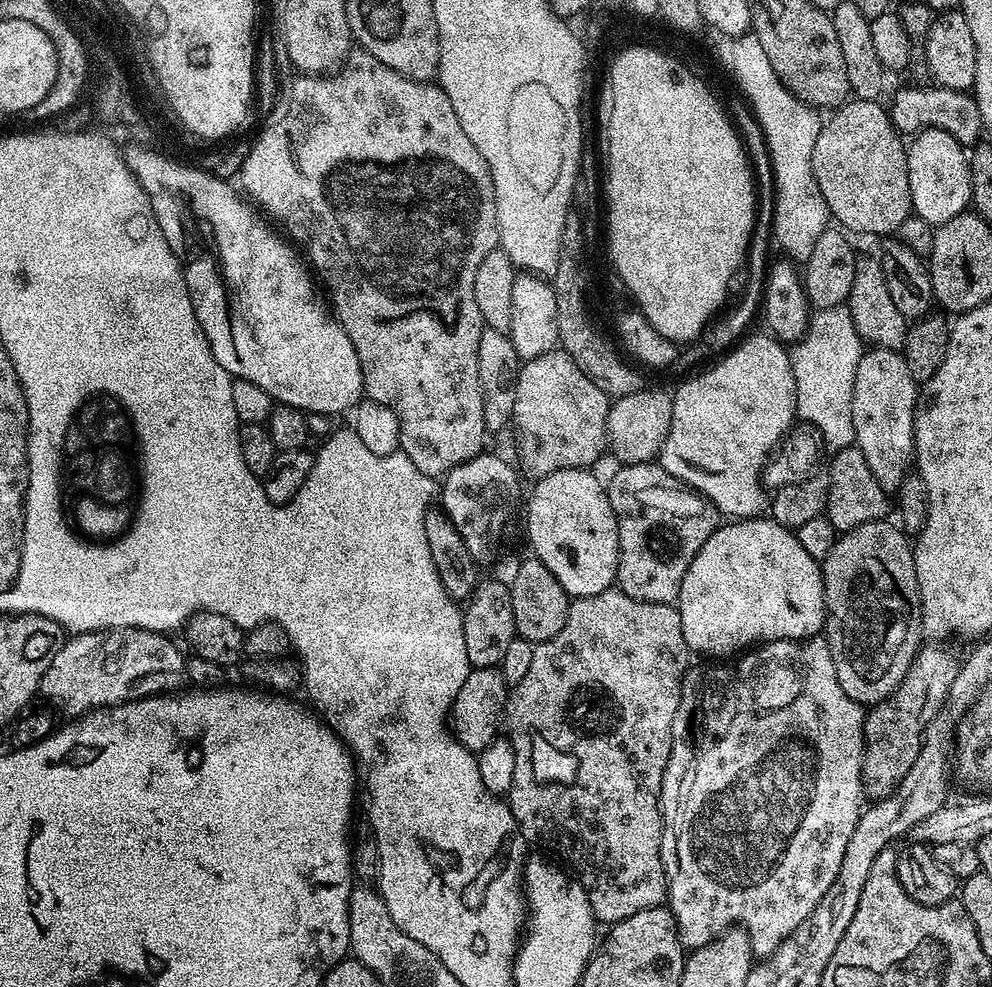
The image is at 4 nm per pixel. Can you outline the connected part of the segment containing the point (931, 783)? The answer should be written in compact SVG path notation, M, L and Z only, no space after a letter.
M925 739L920 745L918 758L907 771L906 776L899 784L897 791L890 796L885 796L870 804L861 813L850 841L846 844L845 853L842 856L842 865L838 870L838 877L831 884L824 895L822 902L811 912L808 923L808 932L826 932L836 934L832 940L839 944L842 935L853 921L854 913L858 908L858 899L862 894L862 886L866 884L870 869L878 854L884 852L891 844L890 842L911 833L912 828L920 821L924 821L931 814L945 807L948 798L948 784L950 788L950 772L945 747L939 739Z

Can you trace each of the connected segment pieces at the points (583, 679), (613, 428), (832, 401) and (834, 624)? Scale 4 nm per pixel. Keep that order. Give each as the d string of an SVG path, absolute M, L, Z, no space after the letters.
M619 587L607 588L593 596L573 599L568 605L566 626L549 640L543 640L534 647L534 659L530 662L530 673L522 682L511 687L508 700L504 704L502 717L506 736L512 741L514 750L513 784L506 793L506 803L511 808L516 827L525 841L537 836L548 848L553 848L562 859L568 860L573 868L575 879L588 896L593 917L604 926L611 926L638 914L638 910L659 907L662 900L657 897L656 876L663 875L660 844L663 842L663 814L660 811L660 787L663 785L664 772L671 758L671 723L679 708L680 689L684 683L684 673L689 671L688 656L690 649L682 634L682 618L679 607L670 604L655 604L645 600L630 598Z
M641 390L611 401L608 410L607 447L620 459L621 465L646 464L655 461L664 446L672 425L672 396L664 392Z
M847 303L836 306L836 312L824 312L812 324L812 336L804 340L804 348L796 352L796 414L808 423L805 425L815 429L821 441L828 434L855 434L852 396L861 355L862 341L855 332Z
M885 518L875 520L874 522L866 522L852 532L843 533L837 539L834 550L830 550L828 557L822 561L824 601L828 607L828 618L824 621L824 632L826 633L828 649L834 658L834 670L838 674L838 682L842 686L842 690L846 690L849 698L855 700L861 706L875 706L880 701L887 700L902 682L904 675L910 670L913 660L916 659L916 653L922 647L922 639L920 640L920 636L922 637L922 625L920 623L920 587L918 586L918 578L916 577L916 563L912 557L914 548L910 543L909 537L895 523L892 525L890 521L891 519Z

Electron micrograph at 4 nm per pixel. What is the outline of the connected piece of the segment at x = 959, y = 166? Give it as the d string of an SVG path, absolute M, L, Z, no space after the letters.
M921 128L911 140L906 151L912 211L933 226L950 222L950 218L965 211L972 203L969 153L965 145L941 128Z

